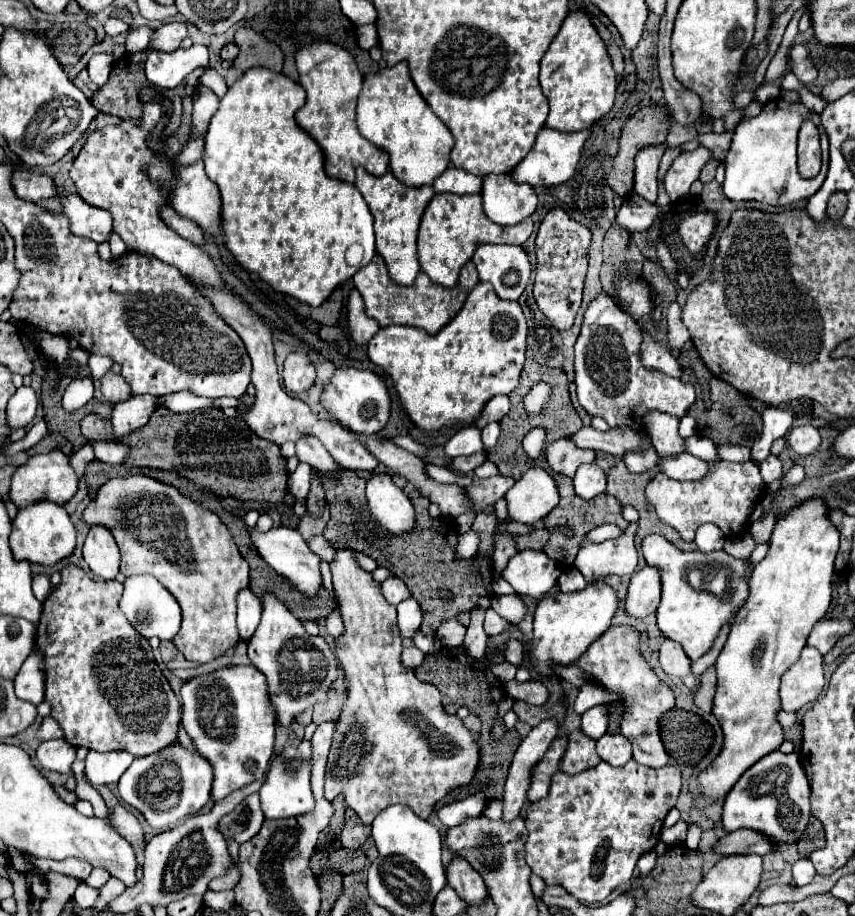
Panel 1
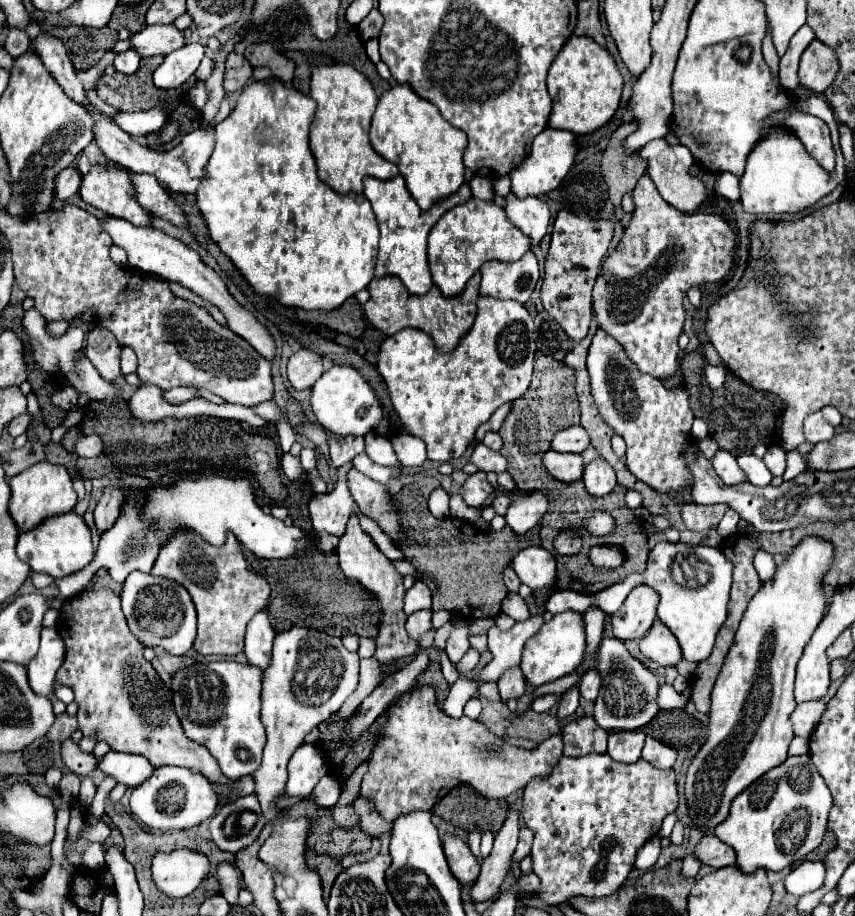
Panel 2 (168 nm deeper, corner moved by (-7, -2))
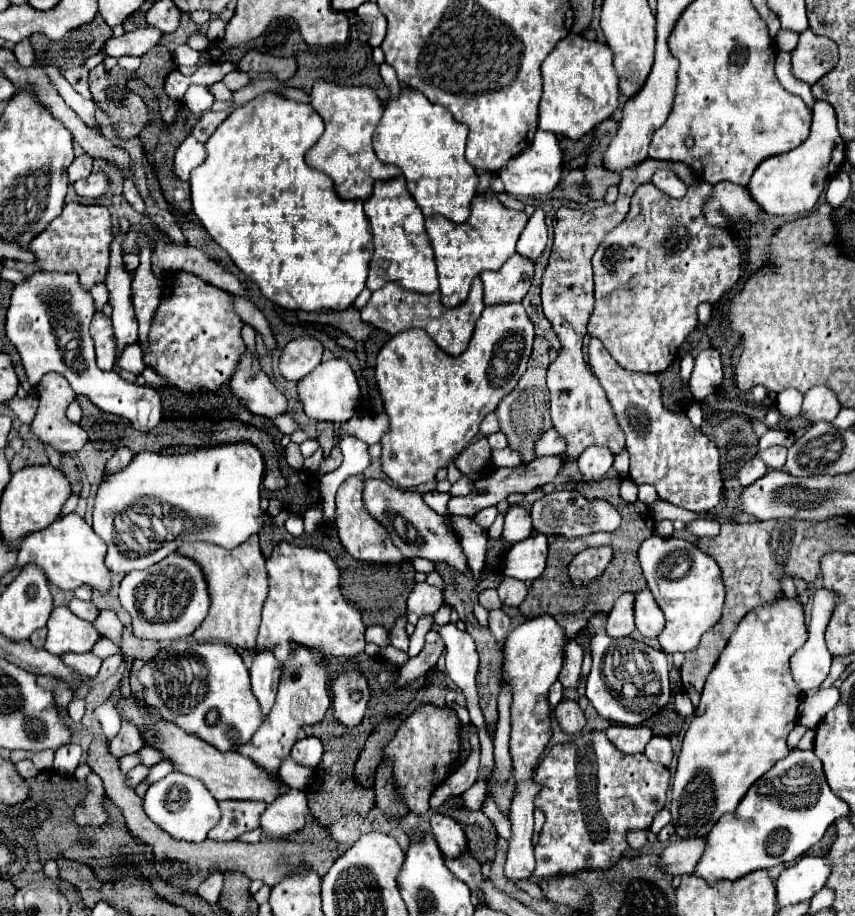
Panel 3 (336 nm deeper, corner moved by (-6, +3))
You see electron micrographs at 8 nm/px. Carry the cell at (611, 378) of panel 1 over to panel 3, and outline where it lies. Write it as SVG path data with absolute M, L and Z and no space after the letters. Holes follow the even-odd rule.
M595 337L589 343L589 365L605 389L617 421L627 435L627 451L631 455L629 477L637 485L653 485L659 499L677 507L701 513L715 509L721 503L723 493L717 445L695 429L687 415L675 415L663 407L661 385L655 375L631 373L623 369Z

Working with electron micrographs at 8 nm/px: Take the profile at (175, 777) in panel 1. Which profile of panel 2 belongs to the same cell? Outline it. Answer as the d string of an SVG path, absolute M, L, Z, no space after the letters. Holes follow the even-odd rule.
M178 766L154 768L154 776L150 776L150 780L144 780L142 786L136 786L130 796L132 814L148 828L162 832L198 826L200 822L214 816L216 806L218 806L218 796L214 792L214 786L206 782L202 774Z

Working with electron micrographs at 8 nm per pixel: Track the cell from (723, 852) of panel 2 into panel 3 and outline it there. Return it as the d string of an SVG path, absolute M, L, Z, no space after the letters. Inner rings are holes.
M705 839L671 841L659 855L659 867L669 875L691 875L705 849Z

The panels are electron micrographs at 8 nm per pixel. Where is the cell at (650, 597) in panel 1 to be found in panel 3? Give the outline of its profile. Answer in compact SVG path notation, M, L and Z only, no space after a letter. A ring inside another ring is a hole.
M625 593L615 601L605 627L609 637L629 637L635 631L633 601L635 601L633 593Z

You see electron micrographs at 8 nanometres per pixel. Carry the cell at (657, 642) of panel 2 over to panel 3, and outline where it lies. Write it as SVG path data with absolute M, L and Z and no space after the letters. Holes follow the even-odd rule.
M641 589L635 593L633 611L635 611L635 629L645 639L657 639L659 631L665 625L665 617L663 611L657 607L649 589Z

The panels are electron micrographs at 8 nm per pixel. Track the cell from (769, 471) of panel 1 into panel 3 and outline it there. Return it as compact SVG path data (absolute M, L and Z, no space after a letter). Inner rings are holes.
M769 447L769 449L761 451L759 457L767 463L767 467L771 467L771 469L781 469L781 467L785 465L787 449L785 449L785 447Z

